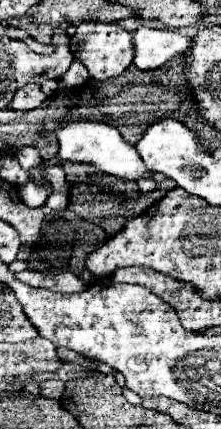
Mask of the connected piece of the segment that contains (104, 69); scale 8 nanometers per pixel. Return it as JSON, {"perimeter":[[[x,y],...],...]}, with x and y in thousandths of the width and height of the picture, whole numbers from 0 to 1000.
{"perimeter":[[[389,51],[344,65],[344,79],[317,89],[317,112],[335,131],[398,159],[398,172],[434,191],[471,191],[489,182],[543,177],[597,149],[597,79],[570,75],[543,56],[471,56],[471,51]]]}

